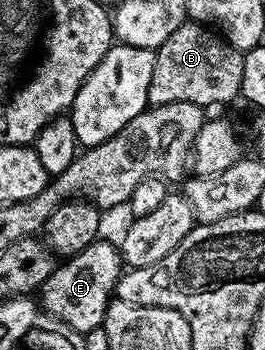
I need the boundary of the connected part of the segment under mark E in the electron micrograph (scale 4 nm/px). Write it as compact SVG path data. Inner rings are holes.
M97 238L93 244L87 244L84 249L76 256L69 256L63 262L57 263L54 274L46 278L46 282L38 290L38 300L44 311L51 313L56 319L67 324L81 334L93 332L94 329L101 327L104 322L104 315L107 306L114 299L116 284L122 275L122 261L120 249L115 243L112 244L105 238Z

